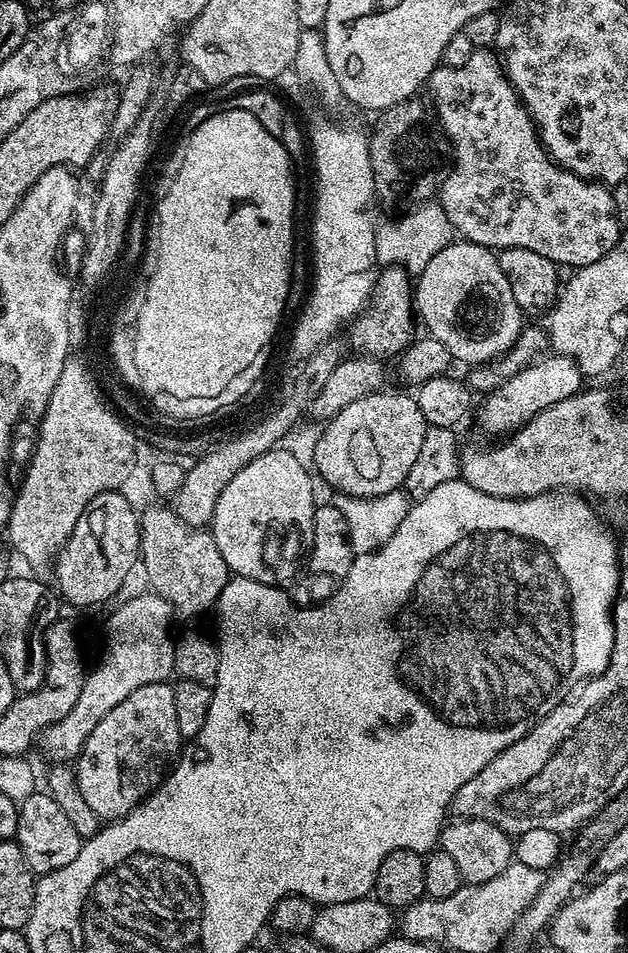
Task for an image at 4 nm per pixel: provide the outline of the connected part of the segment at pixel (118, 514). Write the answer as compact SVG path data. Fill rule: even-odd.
M120 490L98 493L86 506L69 536L68 543L54 559L56 584L60 587L61 594L76 608L92 608L95 604L106 603L127 582L132 567L135 564L137 567L140 560L140 517L137 509L132 509L131 502L123 494Z

